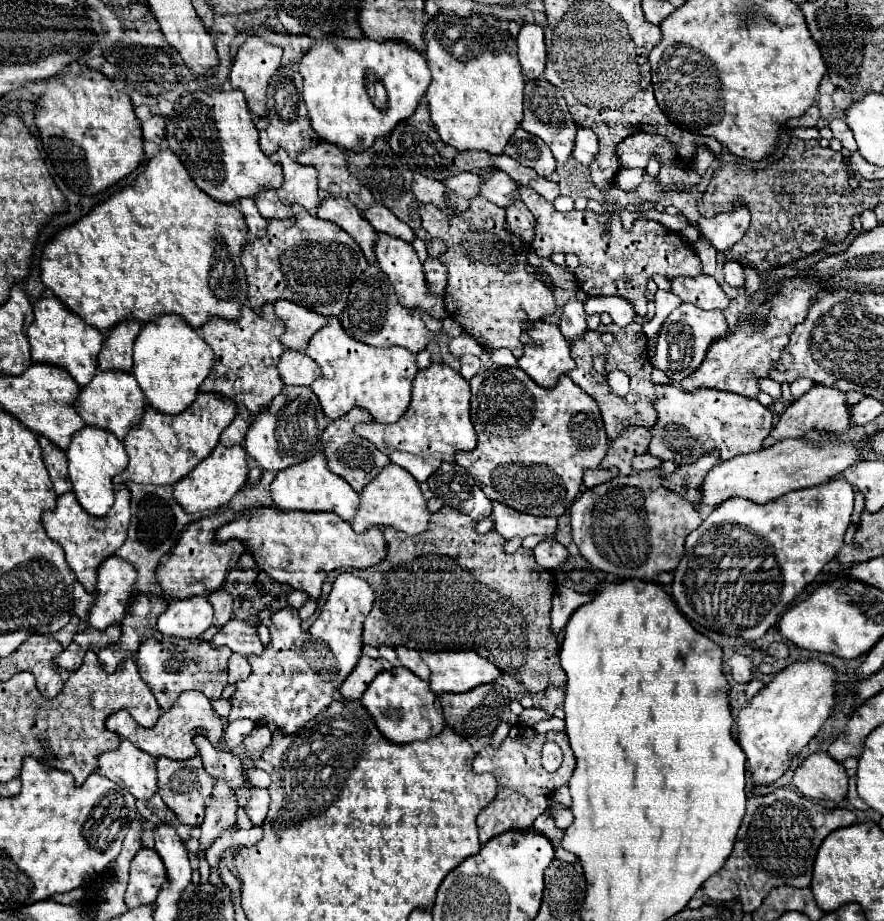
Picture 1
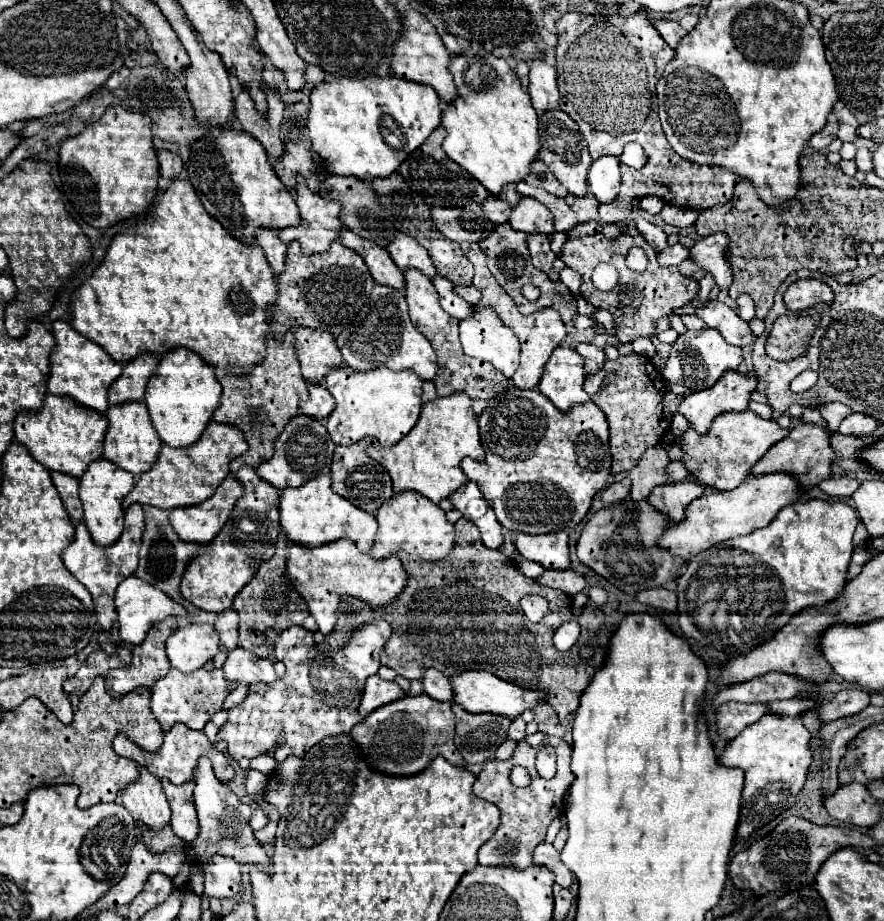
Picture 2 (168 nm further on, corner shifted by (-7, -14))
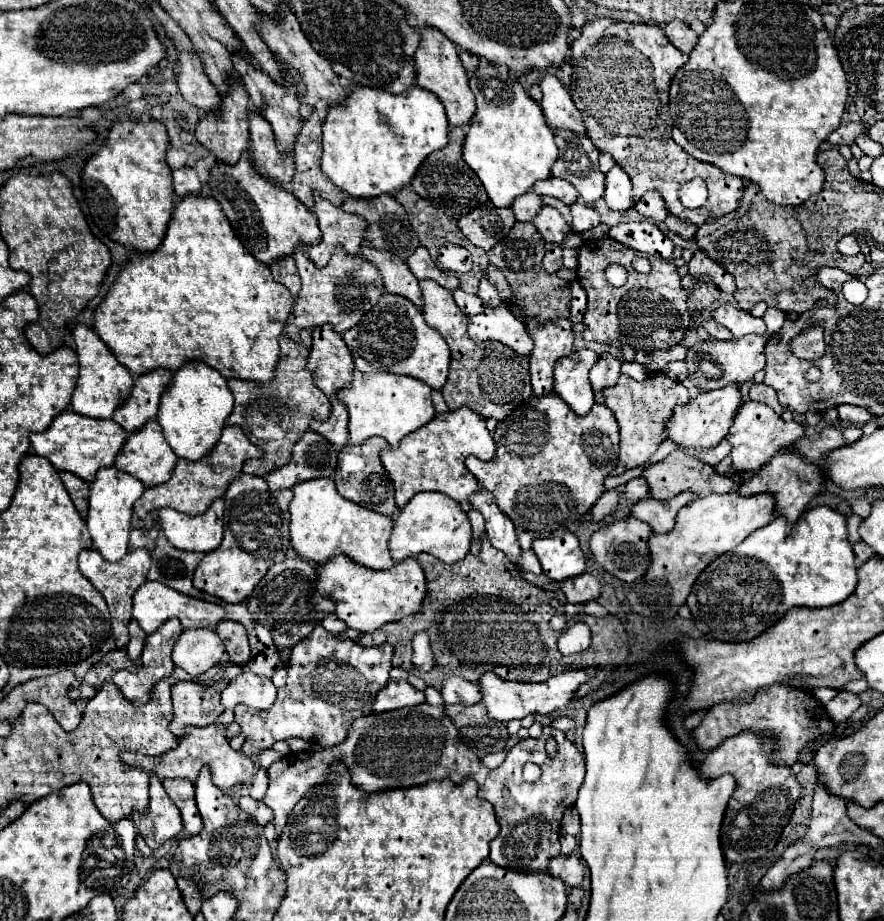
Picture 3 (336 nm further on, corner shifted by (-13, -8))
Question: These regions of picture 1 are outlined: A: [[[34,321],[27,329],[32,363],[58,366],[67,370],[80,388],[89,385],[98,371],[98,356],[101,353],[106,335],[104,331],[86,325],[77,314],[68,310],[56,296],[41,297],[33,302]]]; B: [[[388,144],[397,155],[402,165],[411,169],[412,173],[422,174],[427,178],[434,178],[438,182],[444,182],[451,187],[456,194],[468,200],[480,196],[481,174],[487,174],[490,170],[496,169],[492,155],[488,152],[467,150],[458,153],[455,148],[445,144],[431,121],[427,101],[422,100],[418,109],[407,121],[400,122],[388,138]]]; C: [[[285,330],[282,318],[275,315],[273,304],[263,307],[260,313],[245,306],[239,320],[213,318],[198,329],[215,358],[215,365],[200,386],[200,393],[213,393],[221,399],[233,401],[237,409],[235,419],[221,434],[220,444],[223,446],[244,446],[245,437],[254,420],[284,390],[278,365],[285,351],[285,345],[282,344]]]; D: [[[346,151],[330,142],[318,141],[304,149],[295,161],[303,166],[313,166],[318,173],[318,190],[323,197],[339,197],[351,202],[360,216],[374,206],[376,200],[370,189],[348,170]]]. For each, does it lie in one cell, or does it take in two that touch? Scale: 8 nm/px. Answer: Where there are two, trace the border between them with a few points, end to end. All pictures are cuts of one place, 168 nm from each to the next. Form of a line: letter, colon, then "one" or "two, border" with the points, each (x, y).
A: one
B: two, border (479, 175), (470, 171), (461, 171), (443, 181)
C: one
D: one

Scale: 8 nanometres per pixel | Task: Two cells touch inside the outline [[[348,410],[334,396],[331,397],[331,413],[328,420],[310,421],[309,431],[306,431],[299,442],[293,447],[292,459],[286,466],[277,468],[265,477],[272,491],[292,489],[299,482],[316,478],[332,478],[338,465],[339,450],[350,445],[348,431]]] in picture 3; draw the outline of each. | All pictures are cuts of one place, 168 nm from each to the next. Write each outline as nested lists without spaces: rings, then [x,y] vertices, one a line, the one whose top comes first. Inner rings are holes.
[[[334,396],[331,397],[331,413],[328,420],[310,421],[309,431],[320,434],[334,445],[336,451],[350,445],[348,431],[348,410]]]
[[[306,431],[299,442],[293,447],[292,459],[286,466],[277,468],[265,477],[272,491],[292,489],[299,482],[314,480],[316,478],[332,478],[338,465],[339,451],[328,439],[312,431]]]

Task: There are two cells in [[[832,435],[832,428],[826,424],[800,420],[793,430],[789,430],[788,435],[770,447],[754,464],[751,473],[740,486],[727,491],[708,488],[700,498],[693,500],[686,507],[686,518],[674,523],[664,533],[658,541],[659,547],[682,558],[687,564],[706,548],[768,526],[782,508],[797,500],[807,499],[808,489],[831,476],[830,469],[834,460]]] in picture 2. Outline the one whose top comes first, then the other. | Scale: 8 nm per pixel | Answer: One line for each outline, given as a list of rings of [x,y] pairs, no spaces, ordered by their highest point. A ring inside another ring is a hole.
[[[800,420],[793,430],[789,430],[788,435],[774,444],[774,447],[770,447],[770,450],[754,464],[751,474],[791,472],[804,490],[817,486],[820,481],[831,476],[830,469],[834,460],[834,450],[831,448],[832,435],[832,428],[827,427],[826,424],[814,424]]]
[[[772,472],[766,475],[750,473],[744,482],[733,490],[708,488],[700,498],[696,498],[686,507],[686,518],[674,523],[660,538],[658,545],[669,554],[682,558],[687,564],[691,562],[692,557],[706,548],[768,526],[782,508],[807,498],[807,490],[799,485],[799,480],[791,472]]]

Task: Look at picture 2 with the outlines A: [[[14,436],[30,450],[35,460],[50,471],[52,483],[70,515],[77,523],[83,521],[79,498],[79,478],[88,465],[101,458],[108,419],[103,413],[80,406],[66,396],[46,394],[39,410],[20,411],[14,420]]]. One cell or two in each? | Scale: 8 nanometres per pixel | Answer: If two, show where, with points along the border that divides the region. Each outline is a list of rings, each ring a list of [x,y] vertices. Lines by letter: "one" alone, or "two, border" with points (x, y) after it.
A: two, border (50, 471), (68, 473), (78, 479)

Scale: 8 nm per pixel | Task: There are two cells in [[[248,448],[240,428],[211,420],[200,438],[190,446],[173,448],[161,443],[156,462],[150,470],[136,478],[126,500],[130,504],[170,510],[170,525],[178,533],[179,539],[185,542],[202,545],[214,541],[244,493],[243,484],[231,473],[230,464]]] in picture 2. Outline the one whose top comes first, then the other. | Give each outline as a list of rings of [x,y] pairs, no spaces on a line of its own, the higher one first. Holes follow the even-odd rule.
[[[211,420],[194,444],[173,448],[161,443],[156,462],[150,470],[136,478],[135,486],[128,495],[130,504],[150,505],[172,511],[182,506],[195,506],[214,495],[222,480],[231,473],[230,464],[237,456],[248,451],[244,432],[232,424]]]
[[[229,473],[222,480],[214,495],[204,500],[204,502],[195,506],[182,506],[172,509],[169,517],[170,525],[178,533],[179,539],[185,542],[194,542],[202,545],[214,541],[214,538],[216,538],[220,530],[224,527],[224,524],[226,524],[226,521],[229,520],[229,516],[236,502],[242,497],[243,493],[244,488],[242,482],[236,479],[234,473]]]

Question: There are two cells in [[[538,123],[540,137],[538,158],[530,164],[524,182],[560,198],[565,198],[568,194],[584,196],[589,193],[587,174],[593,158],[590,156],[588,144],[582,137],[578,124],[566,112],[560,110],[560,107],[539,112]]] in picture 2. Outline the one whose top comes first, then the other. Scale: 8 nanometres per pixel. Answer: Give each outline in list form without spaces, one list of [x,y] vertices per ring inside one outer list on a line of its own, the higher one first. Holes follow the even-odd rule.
[[[560,107],[552,108],[551,111],[541,111],[538,117],[540,148],[538,158],[547,164],[552,174],[558,178],[565,190],[573,196],[584,196],[589,193],[587,174],[593,158],[591,158],[588,144],[582,137],[578,124],[566,114]]]
[[[539,158],[535,159],[533,163],[530,164],[527,176],[524,177],[524,182],[538,188],[542,188],[560,198],[565,198],[568,195],[568,191],[559,184],[558,178],[552,174],[550,168],[547,164],[542,163]]]

